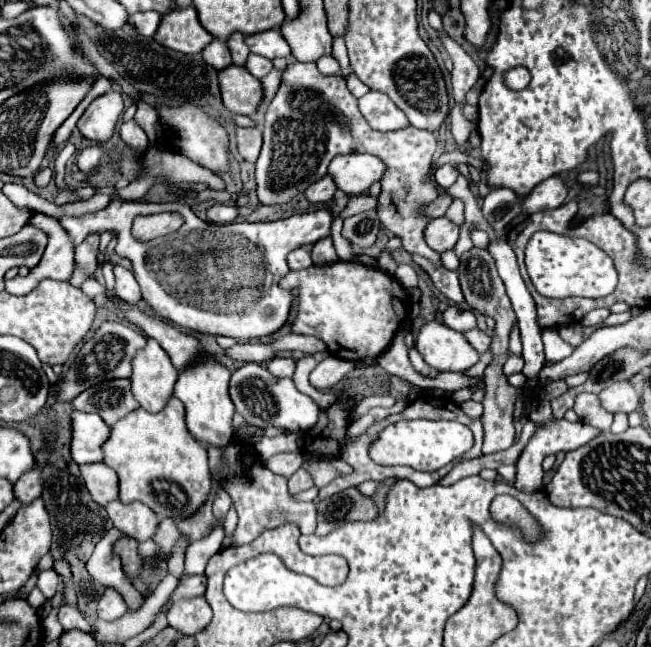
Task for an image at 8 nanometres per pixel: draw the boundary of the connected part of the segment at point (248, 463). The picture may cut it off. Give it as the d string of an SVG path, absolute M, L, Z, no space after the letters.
M242 455L242 464L245 472L240 480L228 480L224 489L230 498L234 500L236 512L238 512L238 526L232 536L226 536L222 542L222 548L230 546L242 546L252 542L254 538L260 536L260 532L278 528L284 522L294 522L300 526L302 534L314 534L316 530L316 508L312 508L310 502L294 502L288 488L286 488L286 478L278 476L270 470L266 470L256 455Z

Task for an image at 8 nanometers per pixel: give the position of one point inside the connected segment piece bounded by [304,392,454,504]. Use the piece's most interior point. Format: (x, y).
(328, 439)

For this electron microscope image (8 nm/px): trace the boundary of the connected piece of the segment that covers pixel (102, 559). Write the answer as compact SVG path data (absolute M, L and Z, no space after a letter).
M118 528L108 530L102 536L102 540L96 544L94 554L90 556L86 568L98 582L102 582L104 586L116 588L124 596L124 602L128 604L128 608L136 610L142 606L142 594L130 584L128 576L124 576L124 566L120 564L120 558L114 556L112 552L112 544L116 544L120 536L126 536L126 534L122 534Z

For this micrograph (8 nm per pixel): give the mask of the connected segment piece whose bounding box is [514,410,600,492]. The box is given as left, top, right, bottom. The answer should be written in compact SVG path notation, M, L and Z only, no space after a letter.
M548 410L544 414L546 416L550 414L550 418L546 418L546 420L534 420L534 422L544 422L546 426L540 428L534 434L534 438L528 442L528 446L524 448L524 452L520 454L520 458L516 462L516 480L514 480L514 486L520 492L536 492L536 490L542 490L542 460L548 454L556 454L556 450L564 450L564 452L576 450L576 448L588 444L590 440L594 440L600 434L598 428L592 428L592 426L588 426L584 422L568 422L568 420L552 422L552 410Z

